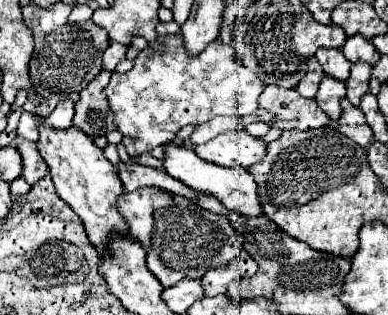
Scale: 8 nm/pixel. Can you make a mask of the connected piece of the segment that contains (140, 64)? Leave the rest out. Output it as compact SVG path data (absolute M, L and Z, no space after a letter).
M164 35L162 37L166 51L156 53L152 49L144 49L134 59L134 67L126 73L112 73L110 83L104 89L108 99L108 107L114 115L114 123L122 133L122 143L130 157L140 157L146 151L152 151L158 145L172 141L178 131L190 123L206 123L216 115L252 115L258 109L258 97L264 89L260 77L244 67L230 45L220 39L212 41L202 53L188 55L184 47L184 39L180 35Z

